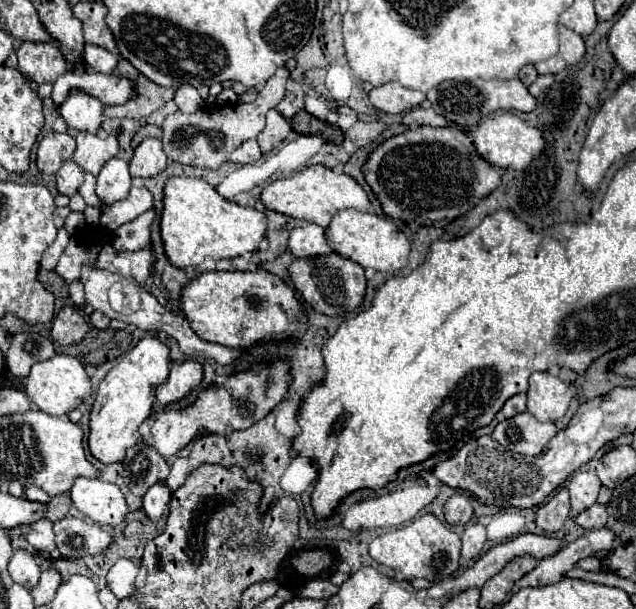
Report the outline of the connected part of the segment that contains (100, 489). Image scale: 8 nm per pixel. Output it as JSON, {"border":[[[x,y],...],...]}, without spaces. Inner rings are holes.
{"border":[[[78,477],[74,479],[74,485],[68,495],[72,499],[72,505],[80,513],[84,513],[86,517],[100,525],[114,527],[124,519],[128,511],[124,495],[120,493],[118,485],[104,483],[100,479]]]}

